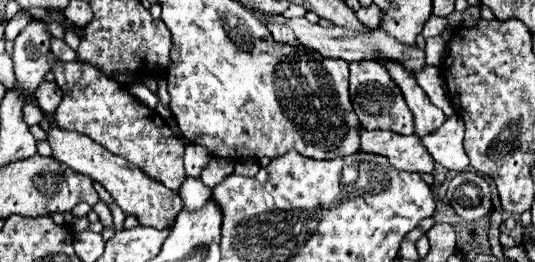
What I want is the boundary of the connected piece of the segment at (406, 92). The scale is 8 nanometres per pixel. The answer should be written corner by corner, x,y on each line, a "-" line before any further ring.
376,59
376,61
386,67
388,75
392,75
394,83
400,87
406,105
414,115
416,135
422,137
444,123
446,119
444,113
436,105
432,105
432,101
428,99
428,95
424,95
424,91
420,91
420,85
416,83
414,75
402,63
384,63
384,59

